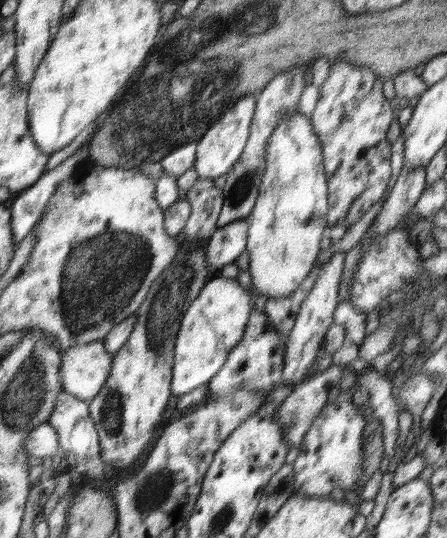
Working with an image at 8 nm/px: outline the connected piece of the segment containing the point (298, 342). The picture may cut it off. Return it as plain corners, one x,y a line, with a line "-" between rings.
336,252
332,254
327,262
321,265
321,271
314,281
306,300
302,302
300,310
296,315
293,329
285,342
284,368
281,380
285,383
294,385
305,380
306,372
310,366
316,362
316,354
324,342
325,334
333,323
333,314
338,304
338,291
343,273
345,252

